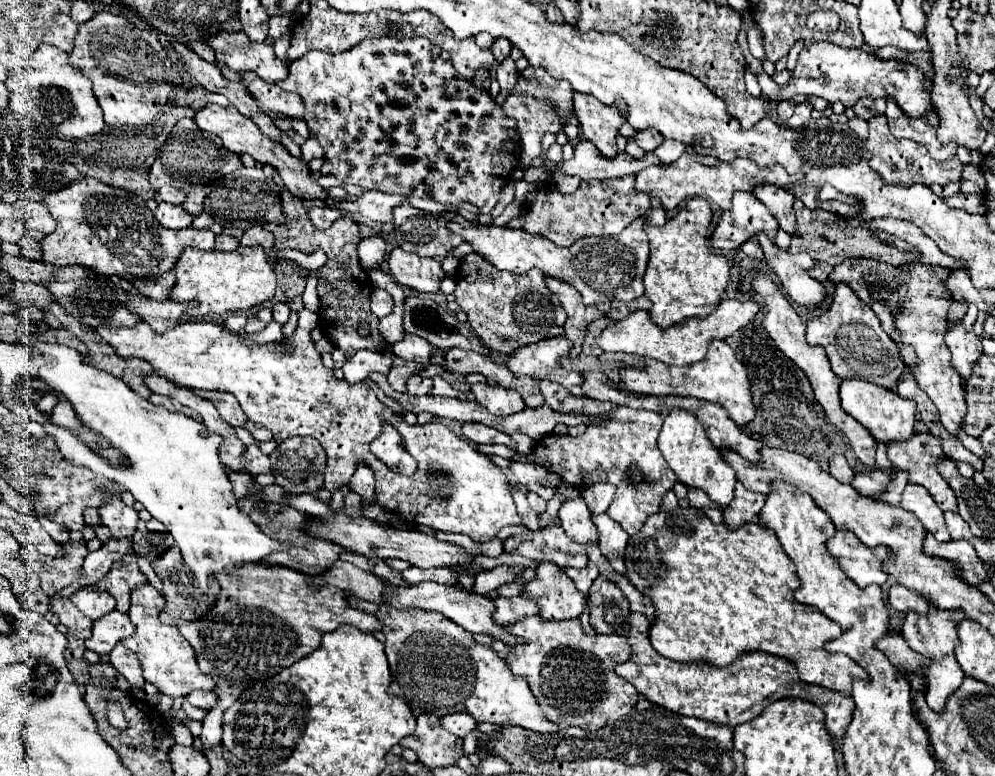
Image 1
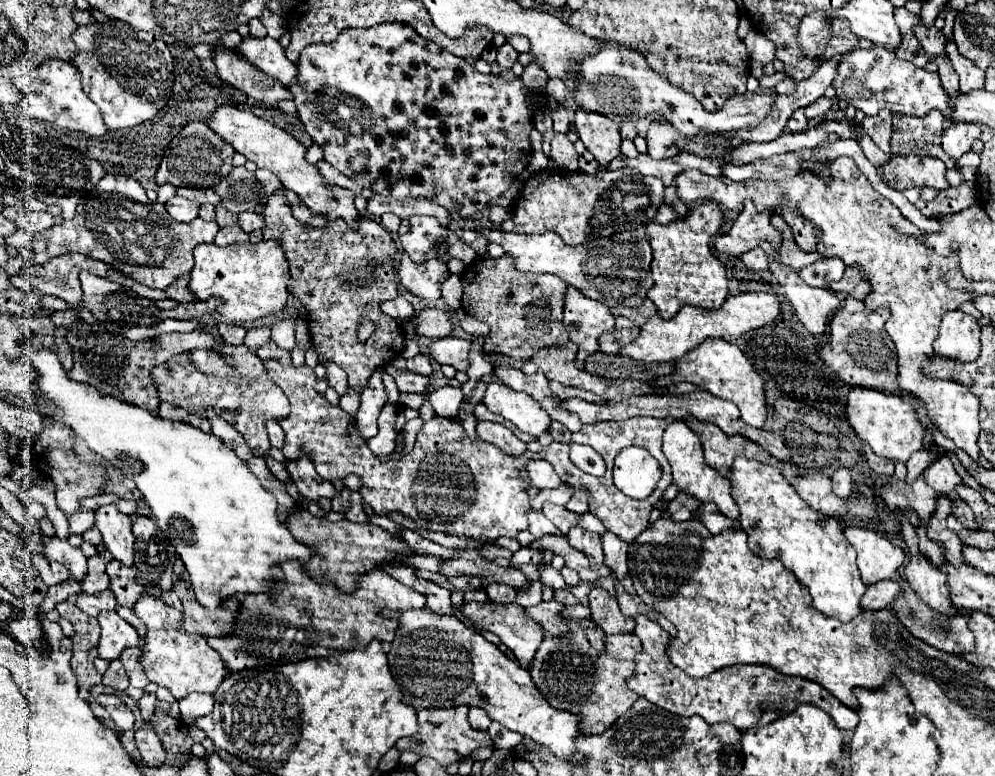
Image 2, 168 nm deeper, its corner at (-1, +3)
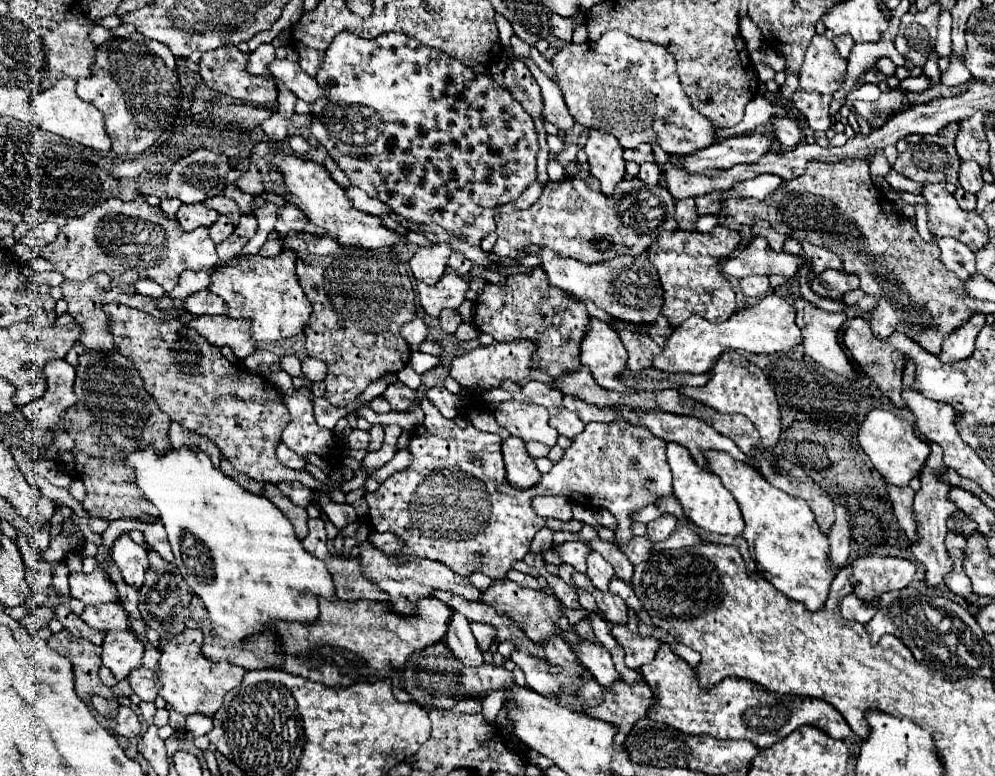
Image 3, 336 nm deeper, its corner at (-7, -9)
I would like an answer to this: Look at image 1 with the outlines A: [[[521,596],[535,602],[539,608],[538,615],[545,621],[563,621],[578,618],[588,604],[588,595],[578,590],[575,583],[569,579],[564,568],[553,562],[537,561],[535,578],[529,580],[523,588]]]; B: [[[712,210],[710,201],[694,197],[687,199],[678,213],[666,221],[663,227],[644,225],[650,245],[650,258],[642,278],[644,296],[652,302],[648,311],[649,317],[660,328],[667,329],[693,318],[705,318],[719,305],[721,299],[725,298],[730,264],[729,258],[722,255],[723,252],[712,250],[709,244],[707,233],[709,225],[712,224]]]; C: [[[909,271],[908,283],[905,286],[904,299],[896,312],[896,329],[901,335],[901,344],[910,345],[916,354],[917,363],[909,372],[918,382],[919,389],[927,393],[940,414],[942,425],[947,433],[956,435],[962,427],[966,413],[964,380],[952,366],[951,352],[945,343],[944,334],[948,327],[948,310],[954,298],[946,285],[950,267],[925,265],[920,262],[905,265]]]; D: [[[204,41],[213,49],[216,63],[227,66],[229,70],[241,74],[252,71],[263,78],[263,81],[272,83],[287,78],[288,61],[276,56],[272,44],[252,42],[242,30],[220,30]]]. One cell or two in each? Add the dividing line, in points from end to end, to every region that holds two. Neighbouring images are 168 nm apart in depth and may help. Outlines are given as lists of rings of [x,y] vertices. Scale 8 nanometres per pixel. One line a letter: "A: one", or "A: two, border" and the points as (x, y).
A: one
B: one
C: one
D: one

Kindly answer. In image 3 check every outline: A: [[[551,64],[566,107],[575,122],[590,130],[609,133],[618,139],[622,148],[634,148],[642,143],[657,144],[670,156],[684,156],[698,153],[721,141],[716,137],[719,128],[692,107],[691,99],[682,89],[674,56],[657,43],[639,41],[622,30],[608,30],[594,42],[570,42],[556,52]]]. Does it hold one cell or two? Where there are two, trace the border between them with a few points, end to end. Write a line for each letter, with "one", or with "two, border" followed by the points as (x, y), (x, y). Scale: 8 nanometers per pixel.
A: one

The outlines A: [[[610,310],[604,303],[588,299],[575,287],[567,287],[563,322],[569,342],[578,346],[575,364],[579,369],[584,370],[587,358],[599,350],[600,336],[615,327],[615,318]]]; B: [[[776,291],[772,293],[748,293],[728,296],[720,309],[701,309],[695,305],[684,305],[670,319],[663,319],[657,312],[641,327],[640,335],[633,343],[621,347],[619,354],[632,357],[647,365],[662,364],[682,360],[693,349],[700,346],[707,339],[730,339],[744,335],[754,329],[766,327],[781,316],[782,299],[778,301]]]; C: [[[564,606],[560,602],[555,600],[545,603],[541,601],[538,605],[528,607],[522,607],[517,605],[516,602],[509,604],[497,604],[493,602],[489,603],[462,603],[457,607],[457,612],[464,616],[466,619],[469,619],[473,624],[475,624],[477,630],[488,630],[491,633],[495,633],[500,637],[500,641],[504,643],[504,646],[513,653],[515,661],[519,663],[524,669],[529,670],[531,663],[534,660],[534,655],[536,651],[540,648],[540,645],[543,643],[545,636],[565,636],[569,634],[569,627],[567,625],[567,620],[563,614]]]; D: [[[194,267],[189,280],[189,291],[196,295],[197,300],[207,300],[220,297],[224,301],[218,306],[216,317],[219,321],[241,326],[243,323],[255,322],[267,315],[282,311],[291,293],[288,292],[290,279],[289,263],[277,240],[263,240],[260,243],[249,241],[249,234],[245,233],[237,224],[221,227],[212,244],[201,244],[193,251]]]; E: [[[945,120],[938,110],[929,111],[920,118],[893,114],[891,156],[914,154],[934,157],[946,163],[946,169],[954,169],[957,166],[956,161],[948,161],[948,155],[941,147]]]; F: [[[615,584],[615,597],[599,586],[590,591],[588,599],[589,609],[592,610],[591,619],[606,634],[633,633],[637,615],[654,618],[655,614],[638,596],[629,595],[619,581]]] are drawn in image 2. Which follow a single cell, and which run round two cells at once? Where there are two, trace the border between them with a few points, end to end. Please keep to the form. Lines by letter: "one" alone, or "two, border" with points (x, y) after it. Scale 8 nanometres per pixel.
A: one
B: one
C: two, border (526, 609), (525, 611), (543, 627), (547, 635)
D: two, border (248, 240), (237, 240), (223, 246), (213, 242)
E: one
F: two, border (615, 596), (621, 612), (634, 618)

